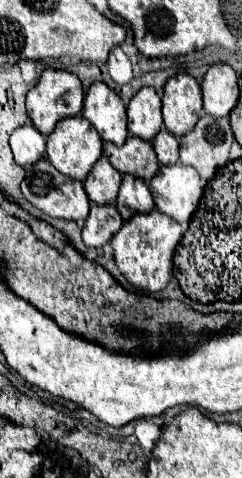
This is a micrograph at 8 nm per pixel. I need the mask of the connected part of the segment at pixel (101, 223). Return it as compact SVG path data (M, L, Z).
M91 204L91 212L83 226L83 242L93 248L105 246L115 232L123 226L123 220L113 204Z

